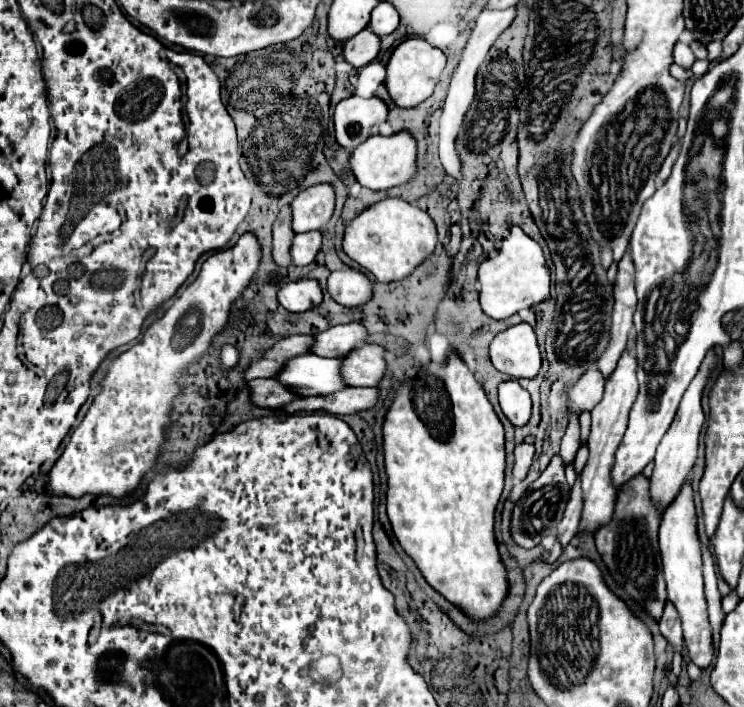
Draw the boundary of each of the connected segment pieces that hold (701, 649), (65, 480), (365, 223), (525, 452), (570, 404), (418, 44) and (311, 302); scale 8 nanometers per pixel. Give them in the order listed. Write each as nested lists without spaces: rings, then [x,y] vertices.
[[[689,480],[683,484],[683,488],[681,488],[679,496],[673,500],[673,504],[665,510],[665,516],[663,516],[663,522],[659,528],[659,548],[661,548],[663,574],[667,580],[669,600],[681,618],[683,640],[685,640],[689,658],[699,668],[707,668],[707,666],[711,666],[711,662],[715,658],[715,650],[713,650],[713,630],[709,624],[707,600],[705,600],[705,590],[703,590],[701,550],[699,550],[699,542],[697,542],[697,514],[695,514],[693,492],[691,492]]]
[[[243,234],[233,248],[215,252],[205,260],[199,278],[185,288],[185,292],[165,312],[165,316],[147,328],[143,340],[137,346],[121,354],[111,364],[103,380],[101,394],[95,398],[81,426],[71,434],[71,440],[63,456],[55,462],[49,474],[47,494],[71,496],[71,498],[81,498],[83,494],[113,494],[121,498],[139,486],[143,474],[155,466],[157,450],[165,444],[165,426],[169,424],[169,412],[171,412],[169,406],[179,394],[179,388],[175,386],[177,374],[185,370],[193,360],[197,360],[201,352],[205,352],[199,350],[199,346],[209,348],[213,336],[221,332],[221,328],[227,322],[229,304],[233,304],[241,296],[243,288],[249,284],[257,268],[259,268],[259,244],[253,234]]]
[[[385,198],[369,208],[365,208],[361,214],[357,214],[345,228],[345,238],[343,238],[343,250],[345,254],[355,260],[359,266],[369,270],[379,282],[395,282],[403,280],[409,276],[435,248],[437,244],[437,230],[427,212],[417,208],[415,204],[409,204],[401,198]]]
[[[517,444],[515,446],[515,464],[513,464],[513,478],[523,480],[529,472],[529,466],[533,462],[535,446],[533,444]]]
[[[589,368],[567,392],[567,408],[571,414],[579,416],[581,412],[591,412],[595,404],[603,398],[605,380],[597,368]]]
[[[409,38],[409,40],[401,42],[393,50],[393,54],[387,62],[385,86],[389,90],[391,100],[401,108],[413,108],[413,106],[421,104],[423,100],[427,100],[433,94],[435,84],[439,82],[439,74],[443,72],[445,62],[447,62],[445,54],[439,48],[427,44],[423,38]]]
[[[301,278],[297,282],[287,282],[277,292],[279,304],[289,312],[307,312],[321,304],[323,292],[317,280]]]

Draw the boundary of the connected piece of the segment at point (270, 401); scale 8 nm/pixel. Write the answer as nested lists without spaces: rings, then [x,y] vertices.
[[[251,380],[249,382],[249,392],[251,392],[251,400],[255,406],[263,406],[263,408],[277,408],[283,406],[285,402],[293,402],[297,396],[289,390],[285,390],[277,380]]]

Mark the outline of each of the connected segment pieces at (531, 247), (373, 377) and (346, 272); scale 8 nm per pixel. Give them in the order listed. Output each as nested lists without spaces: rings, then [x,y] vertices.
[[[513,226],[509,236],[501,242],[497,256],[487,258],[479,266],[479,302],[483,312],[491,318],[509,318],[523,308],[531,308],[549,298],[551,274],[545,264],[541,246],[529,238],[519,226]]]
[[[363,344],[353,348],[341,362],[341,378],[347,386],[377,386],[385,372],[383,348],[375,344]]]
[[[349,266],[335,270],[327,278],[327,290],[337,304],[343,306],[361,306],[371,300],[373,286],[363,272],[355,272]]]

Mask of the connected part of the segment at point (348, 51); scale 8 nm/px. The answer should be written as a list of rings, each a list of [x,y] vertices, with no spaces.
[[[361,30],[357,36],[349,38],[343,46],[343,58],[353,66],[353,68],[361,68],[369,62],[373,62],[379,54],[379,38],[369,30]]]

